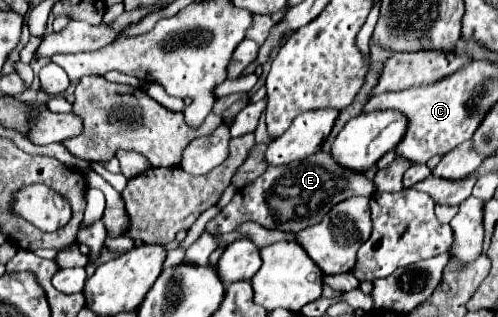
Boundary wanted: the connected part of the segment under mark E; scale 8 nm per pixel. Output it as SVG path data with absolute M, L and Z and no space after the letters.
M316 152L304 160L268 168L262 176L258 176L250 186L238 190L228 206L220 210L218 216L214 216L206 224L206 232L218 236L232 232L238 224L254 220L262 224L264 228L276 228L284 232L298 232L306 226L316 224L322 220L322 216L338 202L350 198L350 196L372 196L374 184L364 174L346 170L338 166L328 152Z

